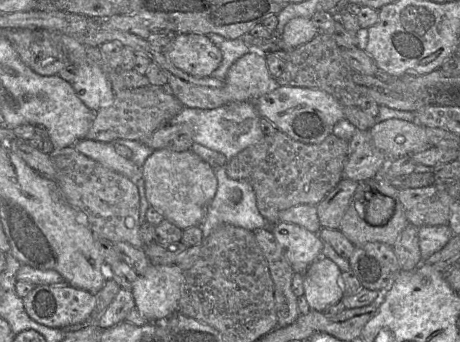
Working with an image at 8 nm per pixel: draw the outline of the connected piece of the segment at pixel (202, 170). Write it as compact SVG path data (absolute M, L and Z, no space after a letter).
M155 150L140 169L145 194L150 206L181 230L200 226L217 191L217 178L212 167L192 150Z

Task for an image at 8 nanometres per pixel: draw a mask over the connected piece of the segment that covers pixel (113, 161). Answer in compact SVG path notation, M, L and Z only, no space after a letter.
M83 138L75 142L73 148L103 167L122 174L129 179L134 178L139 172L139 168L131 159L122 157L116 152L112 143Z

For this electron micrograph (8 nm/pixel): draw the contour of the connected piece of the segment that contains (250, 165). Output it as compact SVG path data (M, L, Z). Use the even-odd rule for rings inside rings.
M276 131L235 155L227 174L231 179L247 180L252 185L260 214L268 224L276 224L283 210L299 204L316 206L338 185L343 179L348 151L349 141L332 133L320 143L308 144Z

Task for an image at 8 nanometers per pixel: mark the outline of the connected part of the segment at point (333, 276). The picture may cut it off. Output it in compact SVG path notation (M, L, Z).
M321 256L304 273L304 297L310 308L322 312L326 307L342 300L342 271L327 257Z

